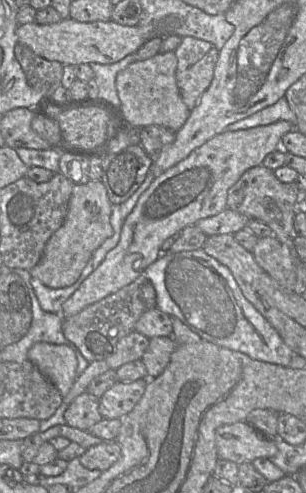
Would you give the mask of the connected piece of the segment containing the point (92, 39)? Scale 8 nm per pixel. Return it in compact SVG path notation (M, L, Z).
M166 16L160 21L153 21L145 26L124 26L112 20L79 22L66 18L53 24L36 22L20 24L16 34L18 42L29 47L35 54L50 61L58 61L62 65L112 64L136 52L145 42L154 37L171 35L172 30L176 27L177 18L175 16Z

